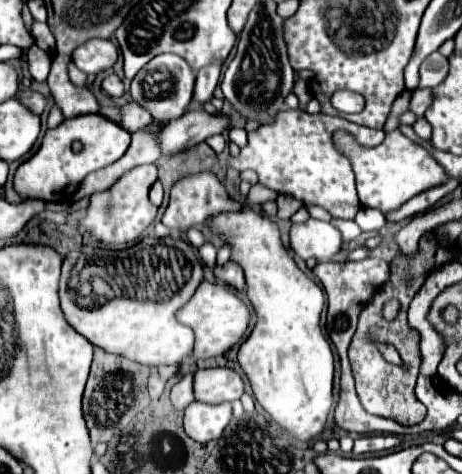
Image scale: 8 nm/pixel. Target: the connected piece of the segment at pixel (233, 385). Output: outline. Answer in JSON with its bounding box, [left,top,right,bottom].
[195,368,245,404]

